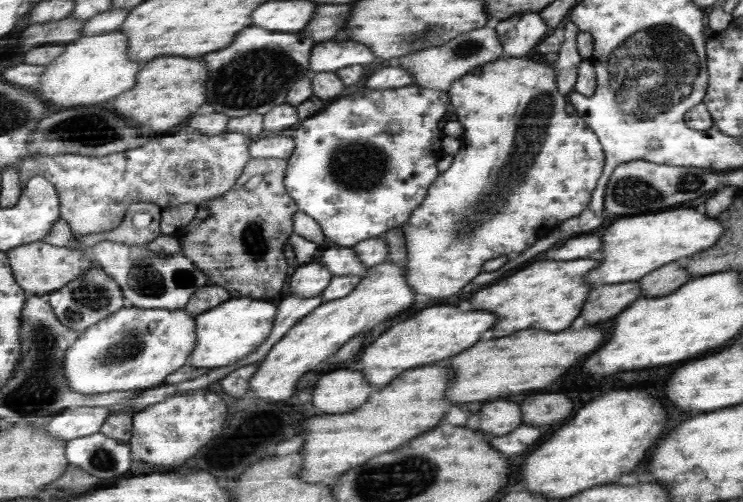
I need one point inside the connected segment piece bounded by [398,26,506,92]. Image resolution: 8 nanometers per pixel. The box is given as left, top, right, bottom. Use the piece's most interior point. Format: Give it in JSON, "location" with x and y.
{"location":[436,68]}

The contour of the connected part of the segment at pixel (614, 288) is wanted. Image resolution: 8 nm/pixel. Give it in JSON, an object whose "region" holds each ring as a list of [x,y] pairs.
{"region":[[[636,282],[592,288],[592,300],[588,300],[588,308],[584,308],[584,318],[592,324],[608,320],[626,310],[638,296],[640,288]]]}

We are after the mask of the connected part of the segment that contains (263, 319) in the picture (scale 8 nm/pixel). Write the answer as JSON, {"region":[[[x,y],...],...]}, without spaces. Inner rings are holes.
{"region":[[[230,298],[230,300],[226,300],[216,308],[198,314],[198,316],[195,316],[195,328],[196,334],[200,336],[197,342],[197,344],[200,344],[200,348],[196,348],[196,356],[191,356],[192,364],[188,364],[188,366],[214,369],[234,364],[240,358],[244,359],[244,356],[248,356],[252,350],[256,351],[260,344],[267,342],[266,338],[271,338],[277,314],[279,314],[278,302],[252,300],[252,298]]]}

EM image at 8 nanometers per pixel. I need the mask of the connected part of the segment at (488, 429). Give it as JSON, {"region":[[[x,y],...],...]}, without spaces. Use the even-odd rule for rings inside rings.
{"region":[[[496,400],[480,408],[480,426],[478,430],[492,436],[504,436],[522,424],[520,402]]]}

